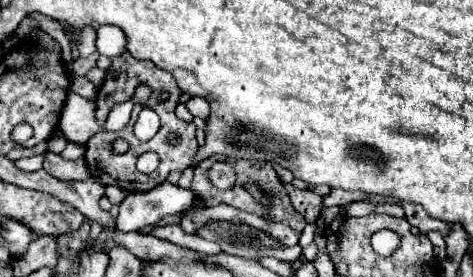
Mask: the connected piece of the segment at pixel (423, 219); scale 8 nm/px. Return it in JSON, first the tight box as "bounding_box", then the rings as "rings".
{"bounding_box":[403,203,449,235],"rings":[[[403,203],[403,209],[407,213],[407,221],[411,225],[415,225],[421,233],[427,233],[427,231],[441,231],[441,235],[445,235],[449,231],[449,225],[439,221],[439,219],[433,219],[427,215],[427,211],[421,207],[421,205],[411,205],[411,203]]]}

